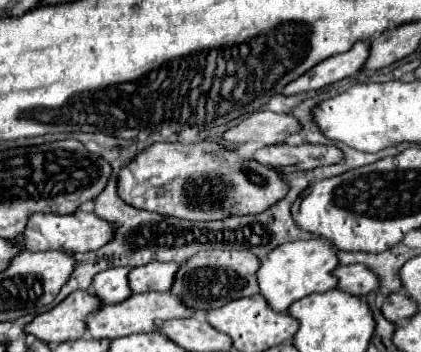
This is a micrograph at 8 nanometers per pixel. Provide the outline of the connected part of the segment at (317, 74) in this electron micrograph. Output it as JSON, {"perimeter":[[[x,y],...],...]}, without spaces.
{"perimeter":[[[367,40],[357,42],[357,46],[353,46],[353,50],[345,52],[345,54],[337,54],[333,58],[325,58],[325,62],[319,62],[317,66],[313,66],[313,70],[305,72],[305,78],[297,78],[297,82],[289,82],[289,86],[285,86],[285,90],[283,90],[283,94],[319,90],[337,80],[353,76],[363,68],[367,58],[369,58],[369,42]]]}

